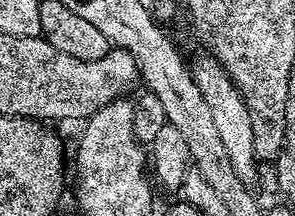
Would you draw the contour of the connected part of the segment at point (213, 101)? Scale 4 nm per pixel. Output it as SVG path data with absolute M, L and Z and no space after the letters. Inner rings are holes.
M213 56L205 57L192 62L196 88L200 88L209 110L212 111L220 140L228 152L228 160L232 160L232 168L236 172L236 176L240 176L242 182L254 184L258 178L260 160L256 156L256 147L252 141L252 116L248 116L248 104L244 104L241 92L228 76L228 72L224 72L221 64Z

